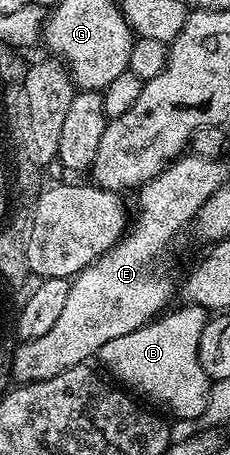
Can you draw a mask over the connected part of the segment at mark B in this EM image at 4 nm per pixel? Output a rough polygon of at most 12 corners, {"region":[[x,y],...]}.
{"region":[[210,314],[172,318],[102,344],[98,361],[153,407],[198,420],[210,380],[198,340]]}

